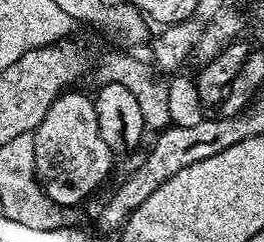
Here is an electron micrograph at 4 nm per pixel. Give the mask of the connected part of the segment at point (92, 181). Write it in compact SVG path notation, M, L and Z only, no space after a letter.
M76 91L61 92L50 110L46 110L46 118L42 118L32 133L36 179L45 195L61 206L86 199L107 178L114 160L110 146L106 146L106 141L102 139L102 130L98 130L98 114L93 97Z

